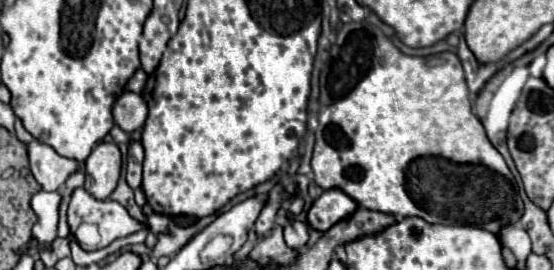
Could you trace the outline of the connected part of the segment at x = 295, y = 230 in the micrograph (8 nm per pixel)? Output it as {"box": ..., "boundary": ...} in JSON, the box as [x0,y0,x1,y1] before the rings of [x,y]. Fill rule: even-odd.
{"box":[284,219,310,253],"boundary":[[[290,219],[288,225],[284,227],[284,239],[286,239],[286,245],[298,253],[300,249],[306,247],[308,239],[310,239],[310,231],[308,231],[308,225],[296,221],[296,219]]]}

